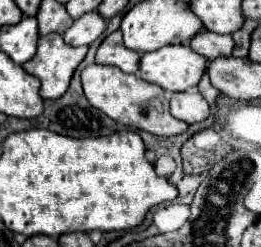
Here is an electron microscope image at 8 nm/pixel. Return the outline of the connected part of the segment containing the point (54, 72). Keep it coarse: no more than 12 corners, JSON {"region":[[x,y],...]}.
{"region":[[59,33],[39,39],[23,69],[41,79],[41,97],[59,99],[87,47]]}

